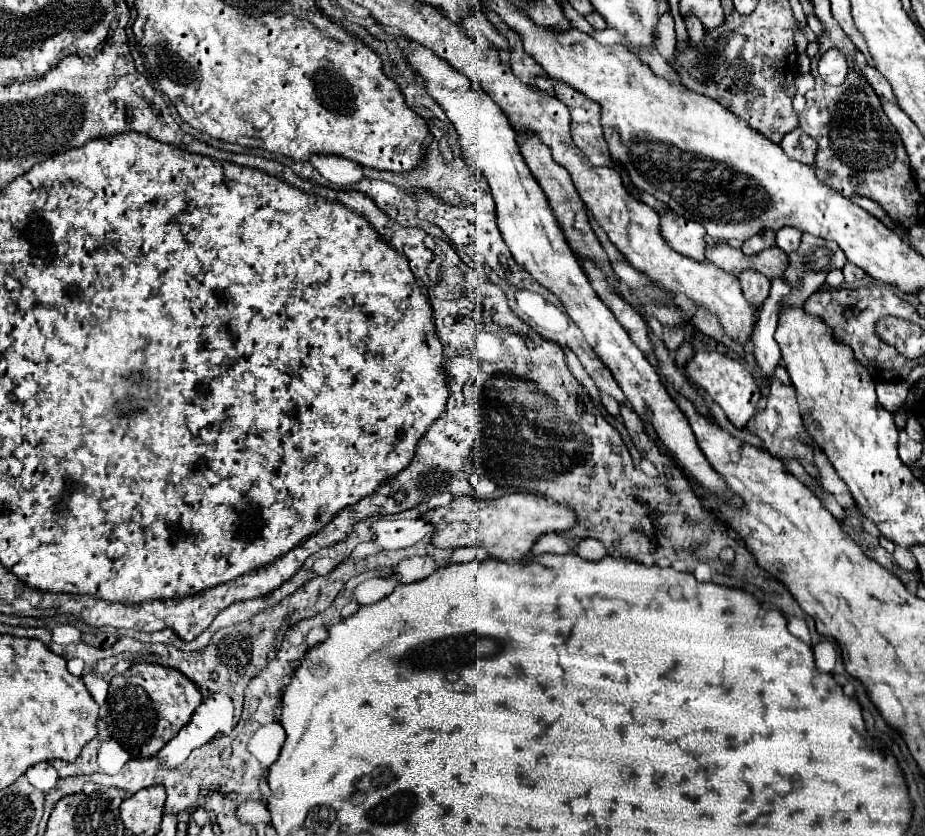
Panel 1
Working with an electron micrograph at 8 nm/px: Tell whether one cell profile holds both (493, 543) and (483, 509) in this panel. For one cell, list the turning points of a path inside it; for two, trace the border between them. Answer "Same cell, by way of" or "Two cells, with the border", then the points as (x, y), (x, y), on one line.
Same cell, by way of (484, 526)

